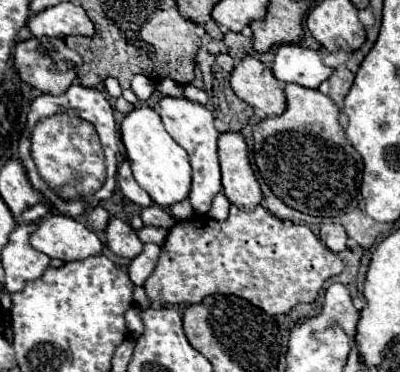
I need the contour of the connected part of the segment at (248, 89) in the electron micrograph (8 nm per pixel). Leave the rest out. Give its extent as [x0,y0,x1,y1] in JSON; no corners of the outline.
[231,55,285,115]

